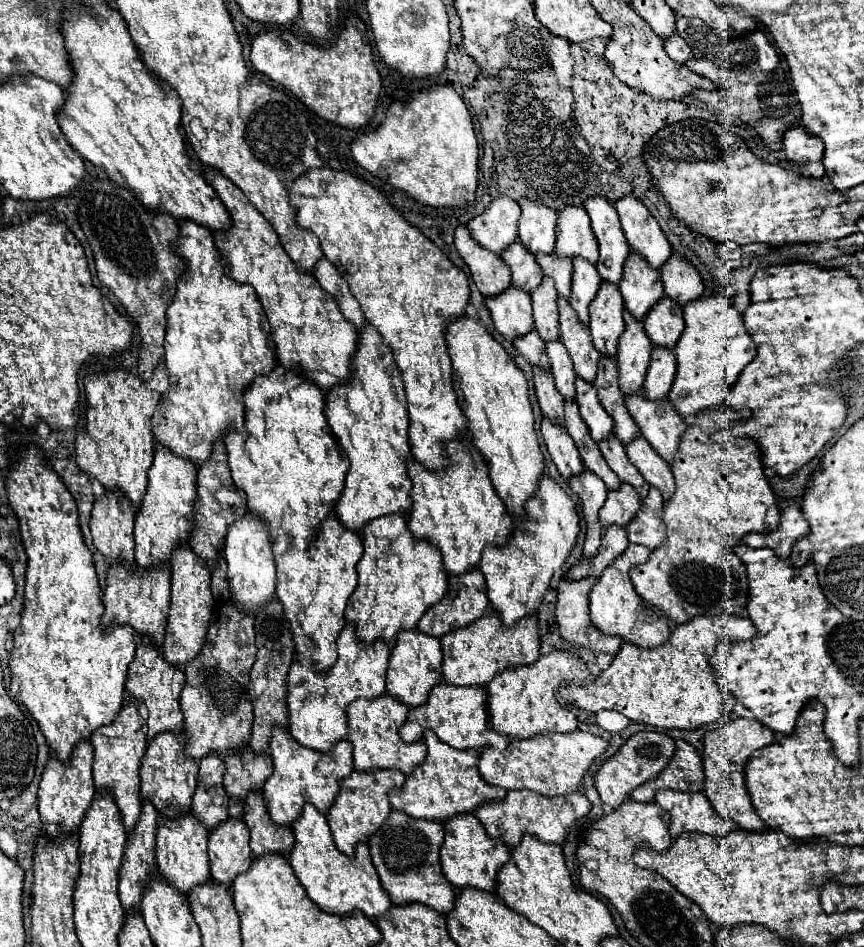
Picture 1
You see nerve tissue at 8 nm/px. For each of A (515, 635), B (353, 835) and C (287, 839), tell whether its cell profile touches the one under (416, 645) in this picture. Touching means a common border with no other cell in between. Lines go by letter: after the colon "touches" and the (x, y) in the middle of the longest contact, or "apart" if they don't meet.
A: touches (441, 660)
B: apart
C: apart

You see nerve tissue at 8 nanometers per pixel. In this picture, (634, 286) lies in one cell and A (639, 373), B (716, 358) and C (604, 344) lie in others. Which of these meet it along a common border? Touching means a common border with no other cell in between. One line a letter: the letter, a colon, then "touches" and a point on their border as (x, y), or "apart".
A: touches (633, 315)
B: apart
C: touches (621, 296)

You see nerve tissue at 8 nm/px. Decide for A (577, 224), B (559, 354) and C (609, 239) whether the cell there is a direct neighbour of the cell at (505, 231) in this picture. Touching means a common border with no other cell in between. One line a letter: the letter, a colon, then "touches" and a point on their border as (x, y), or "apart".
A: apart
B: apart
C: apart

